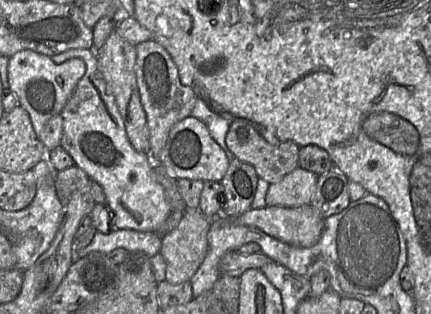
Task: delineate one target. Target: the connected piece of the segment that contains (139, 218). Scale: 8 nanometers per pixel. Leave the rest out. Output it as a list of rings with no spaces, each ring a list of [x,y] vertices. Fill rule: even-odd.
[[[69,49],[51,57],[55,64],[71,58],[82,59],[86,70],[60,114],[63,119],[60,146],[103,188],[106,202],[113,211],[114,228],[156,233],[168,218],[171,207],[162,185],[155,179],[154,162],[149,154],[135,150],[129,141],[115,97],[109,93],[100,71],[96,50]]]

